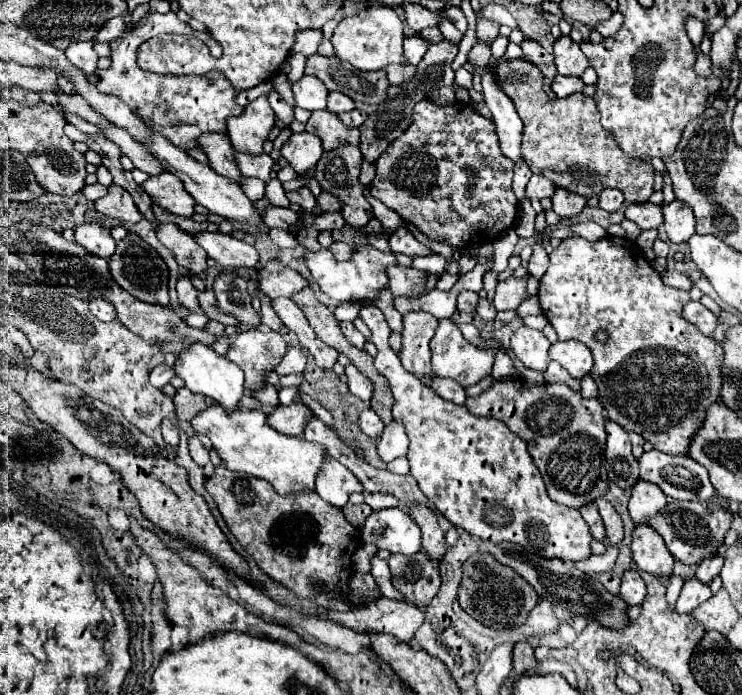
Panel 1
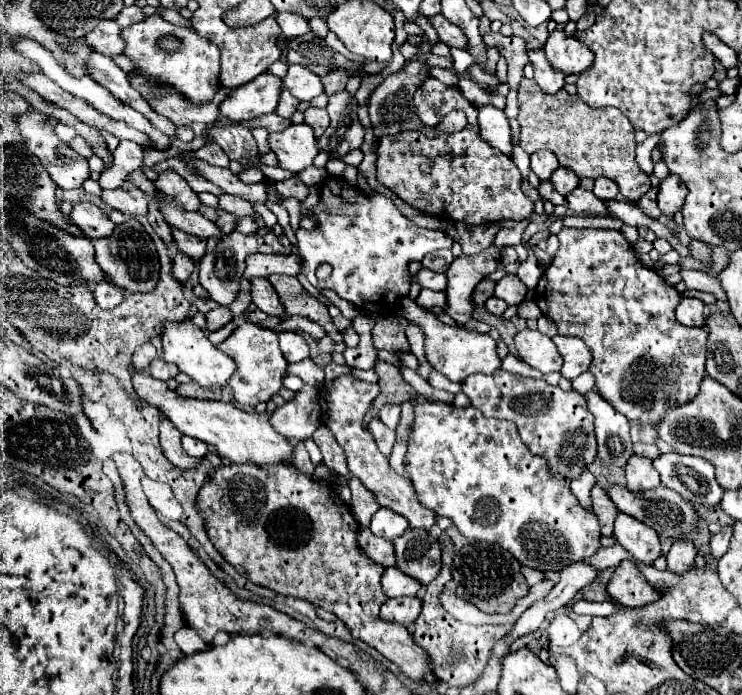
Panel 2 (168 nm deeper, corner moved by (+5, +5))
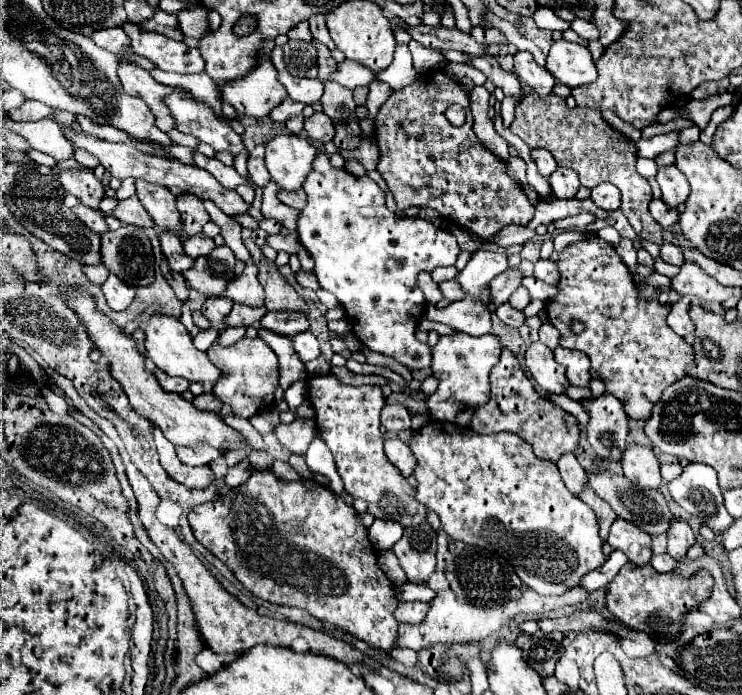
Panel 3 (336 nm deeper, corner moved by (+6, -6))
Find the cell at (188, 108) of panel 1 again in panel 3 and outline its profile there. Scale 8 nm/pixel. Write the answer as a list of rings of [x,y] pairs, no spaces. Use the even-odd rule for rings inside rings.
[[[129,21],[123,25],[123,29],[133,43],[133,51],[147,57],[161,71],[187,75],[201,73],[205,69],[205,61],[199,55],[199,49],[187,47],[183,41],[173,41],[159,33],[147,33]]]

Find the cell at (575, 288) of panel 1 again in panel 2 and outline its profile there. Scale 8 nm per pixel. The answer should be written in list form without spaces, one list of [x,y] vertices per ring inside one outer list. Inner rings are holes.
[[[562,228],[562,232],[558,234],[558,240],[560,240],[560,248],[554,256],[554,262],[544,270],[538,286],[536,286],[536,304],[538,308],[542,310],[542,314],[546,318],[550,318],[556,328],[558,328],[558,334],[562,336],[576,336],[580,340],[584,340],[592,354],[594,354],[594,360],[592,360],[592,366],[590,366],[590,372],[596,376],[596,390],[620,412],[624,414],[628,420],[636,420],[636,422],[644,422],[644,424],[656,424],[658,420],[664,418],[664,414],[668,412],[668,408],[674,408],[678,404],[682,404],[682,398],[684,396],[684,402],[692,400],[692,396],[698,394],[698,384],[700,380],[706,376],[704,372],[704,362],[706,362],[706,340],[708,340],[708,330],[704,328],[686,328],[682,326],[676,318],[674,318],[674,310],[676,306],[680,304],[682,296],[678,294],[678,290],[674,286],[668,286],[654,270],[642,266],[638,260],[636,260],[636,254],[632,250],[632,246],[626,242],[624,234],[620,230],[598,230],[598,228],[584,228],[584,230],[576,230],[576,228]]]

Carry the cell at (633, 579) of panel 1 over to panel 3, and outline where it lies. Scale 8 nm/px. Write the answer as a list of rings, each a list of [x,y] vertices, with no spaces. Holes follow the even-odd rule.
[[[627,563],[607,587],[607,609],[619,623],[635,631],[643,631],[657,641],[671,641],[681,633],[683,615],[707,599],[711,587],[713,579],[705,571],[699,571],[691,579],[683,579],[675,573],[657,573],[651,565],[635,567]]]

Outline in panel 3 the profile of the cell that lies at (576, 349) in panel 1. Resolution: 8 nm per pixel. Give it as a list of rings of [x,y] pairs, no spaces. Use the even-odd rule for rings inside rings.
[[[557,347],[555,349],[555,361],[567,369],[567,379],[571,385],[575,385],[575,387],[587,387],[589,385],[589,381],[591,381],[589,359],[583,351]]]

